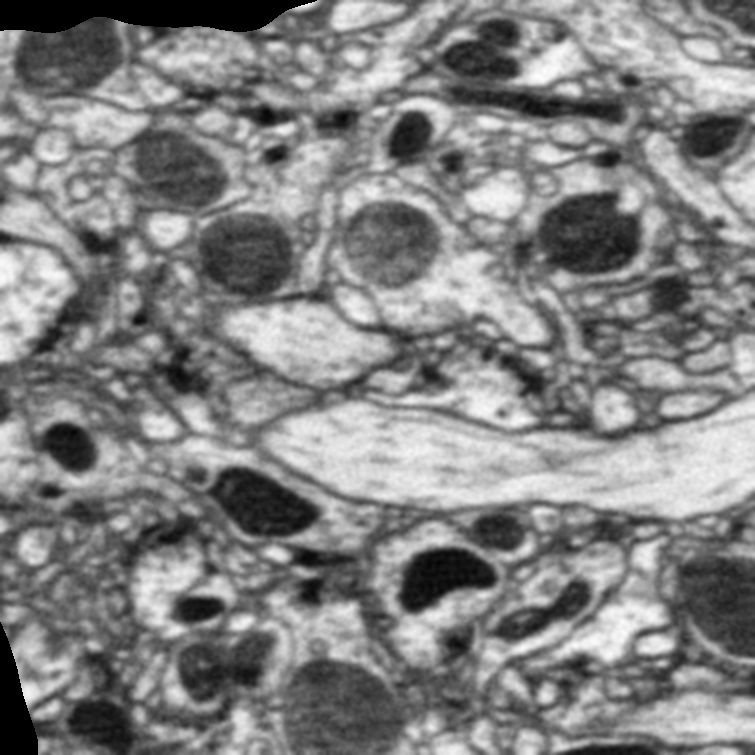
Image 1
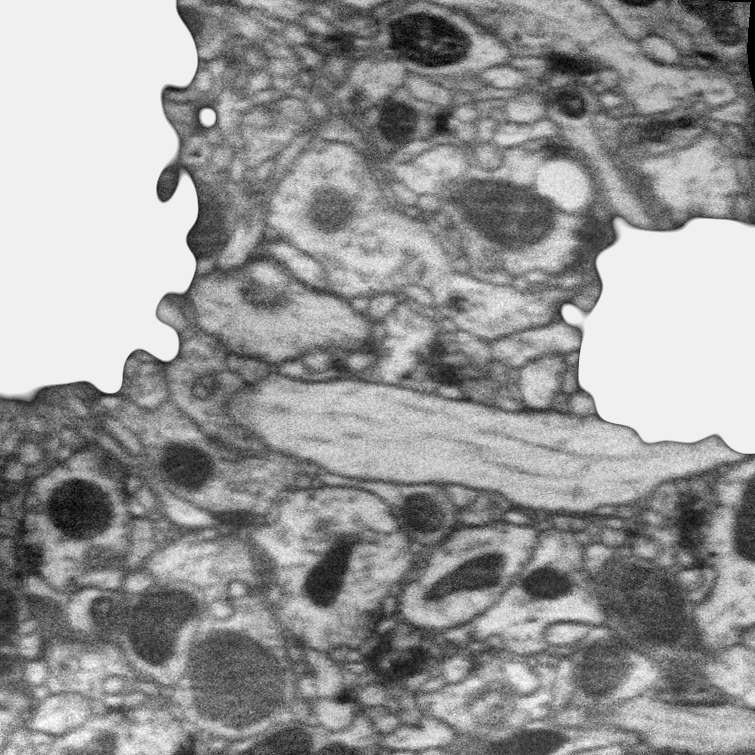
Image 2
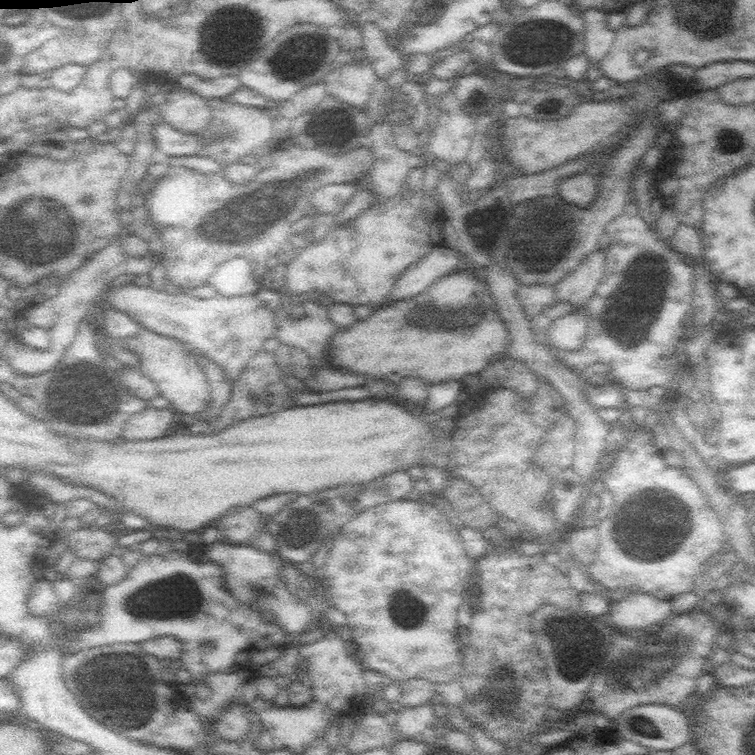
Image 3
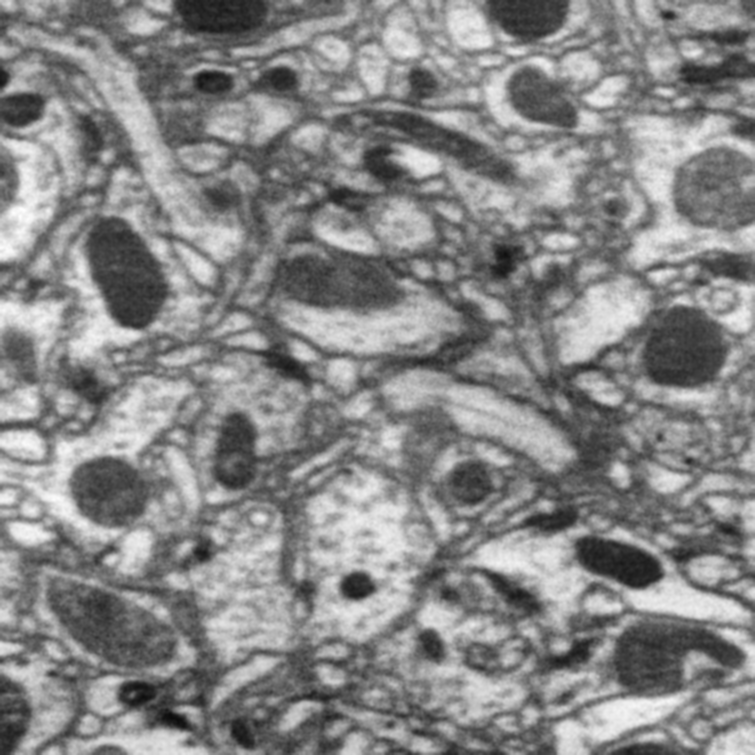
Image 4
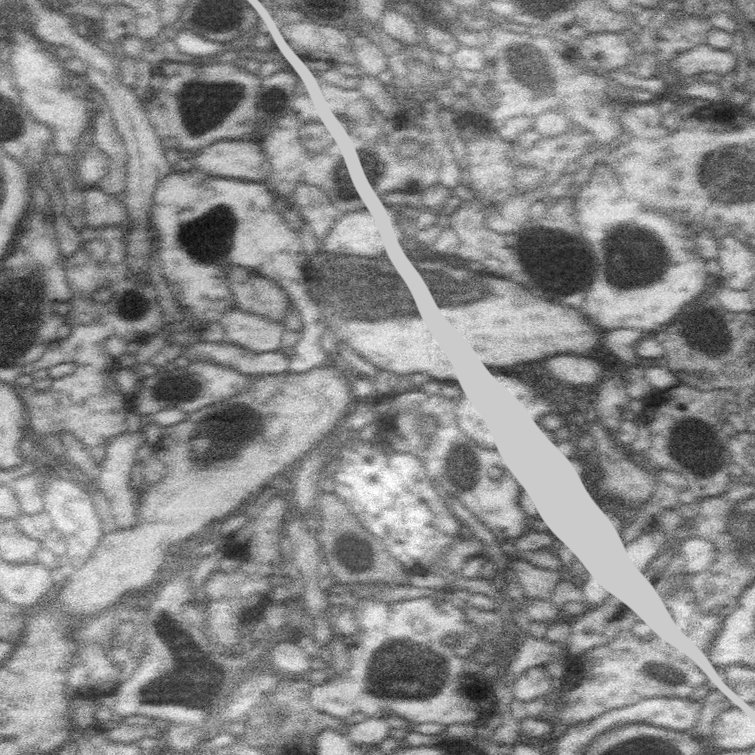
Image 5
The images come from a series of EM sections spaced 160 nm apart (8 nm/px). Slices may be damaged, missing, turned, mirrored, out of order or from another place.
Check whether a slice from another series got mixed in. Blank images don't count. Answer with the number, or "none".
none

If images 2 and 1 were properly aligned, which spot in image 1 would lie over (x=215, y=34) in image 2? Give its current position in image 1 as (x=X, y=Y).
(x=265, y=75)

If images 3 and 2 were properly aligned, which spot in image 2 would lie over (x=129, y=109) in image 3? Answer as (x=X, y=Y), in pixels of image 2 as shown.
(x=601, y=91)

